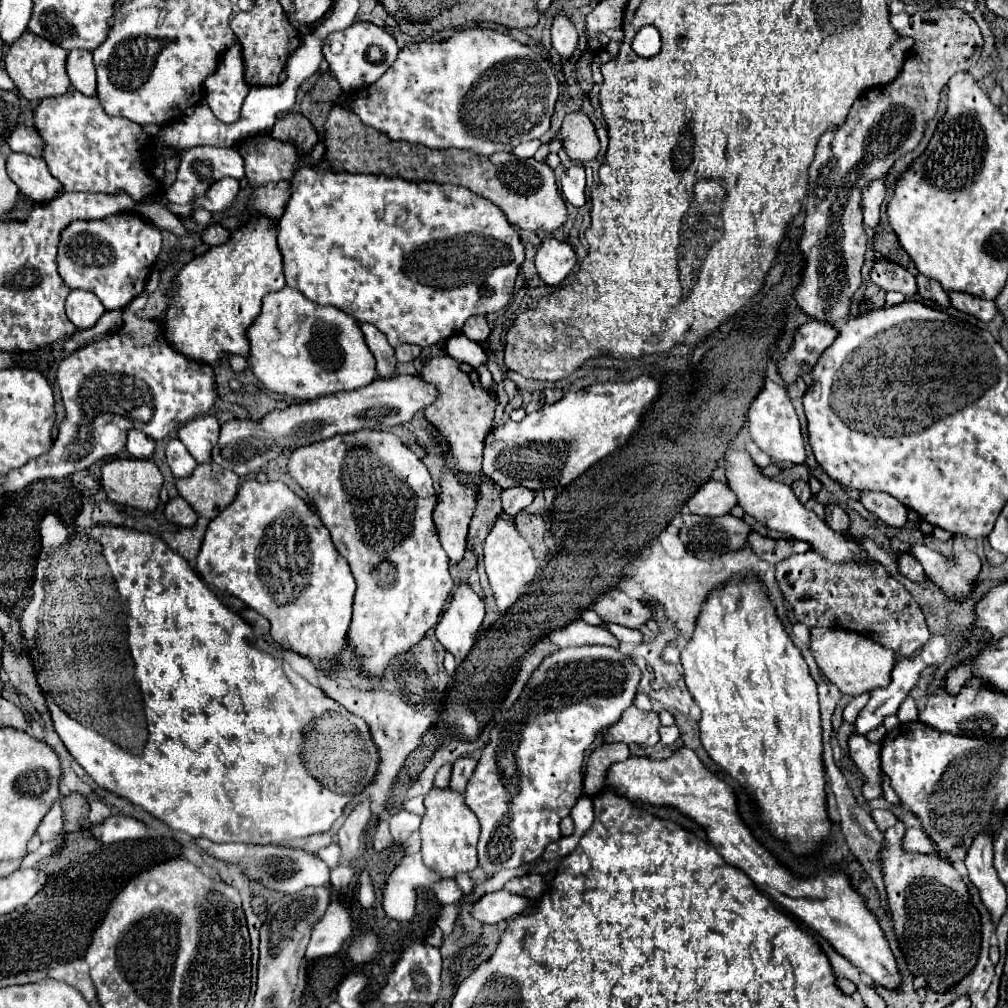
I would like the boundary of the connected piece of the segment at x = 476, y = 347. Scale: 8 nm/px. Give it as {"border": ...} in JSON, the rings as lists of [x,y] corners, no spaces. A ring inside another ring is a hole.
{"border":[[[455,334],[447,340],[447,354],[459,362],[473,366],[473,368],[487,366],[491,360],[489,348],[485,348],[483,344],[473,344],[463,334]]]}

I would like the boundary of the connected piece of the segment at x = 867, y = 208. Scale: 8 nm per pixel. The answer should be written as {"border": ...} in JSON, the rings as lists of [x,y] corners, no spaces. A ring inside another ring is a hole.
{"border":[[[873,180],[863,192],[863,224],[877,226],[879,208],[885,200],[885,180]]]}

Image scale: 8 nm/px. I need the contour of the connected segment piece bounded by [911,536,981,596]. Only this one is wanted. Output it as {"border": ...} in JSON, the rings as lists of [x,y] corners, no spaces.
{"border":[[[961,536],[953,538],[953,560],[947,560],[939,552],[933,552],[927,546],[913,546],[911,554],[919,558],[925,568],[925,574],[931,576],[947,594],[967,596],[971,584],[981,570],[981,560],[977,554],[969,552]]]}

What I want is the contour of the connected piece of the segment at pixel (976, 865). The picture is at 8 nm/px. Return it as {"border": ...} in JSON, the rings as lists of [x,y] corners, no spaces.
{"border":[[[983,832],[983,836],[975,836],[975,840],[973,840],[971,848],[967,850],[967,856],[965,856],[963,862],[969,870],[969,880],[979,890],[981,900],[985,902],[985,906],[989,908],[989,912],[993,916],[993,922],[997,924],[999,916],[1005,912],[1005,884],[999,880],[999,876],[993,868],[993,840],[991,840],[991,836],[987,836],[985,832]]]}

